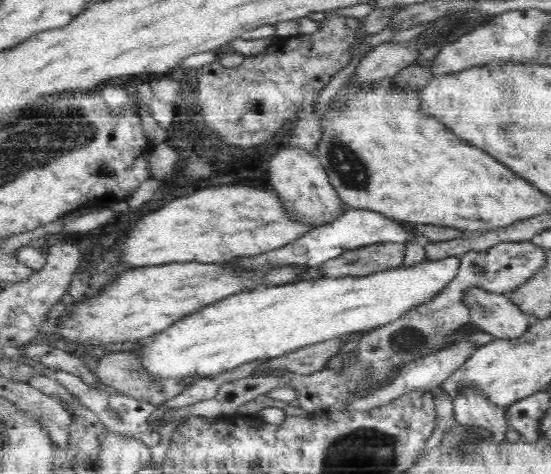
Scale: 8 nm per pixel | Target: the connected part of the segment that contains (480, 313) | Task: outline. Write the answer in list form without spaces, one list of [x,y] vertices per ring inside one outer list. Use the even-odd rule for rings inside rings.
[[[474,290],[468,295],[468,307],[472,312],[473,325],[477,331],[492,335],[493,339],[502,341],[518,341],[530,333],[533,320],[524,315],[516,306],[512,305],[506,296],[487,294],[485,291]]]

